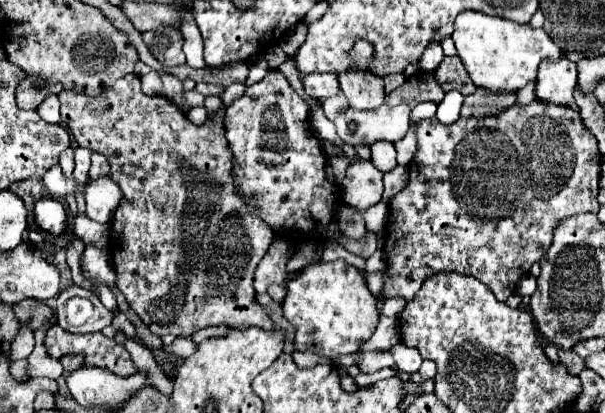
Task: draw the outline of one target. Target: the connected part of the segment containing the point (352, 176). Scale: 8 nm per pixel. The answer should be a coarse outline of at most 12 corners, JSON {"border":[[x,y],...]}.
{"border":[[355,147],[341,181],[341,199],[367,209],[381,201],[383,175]]}

